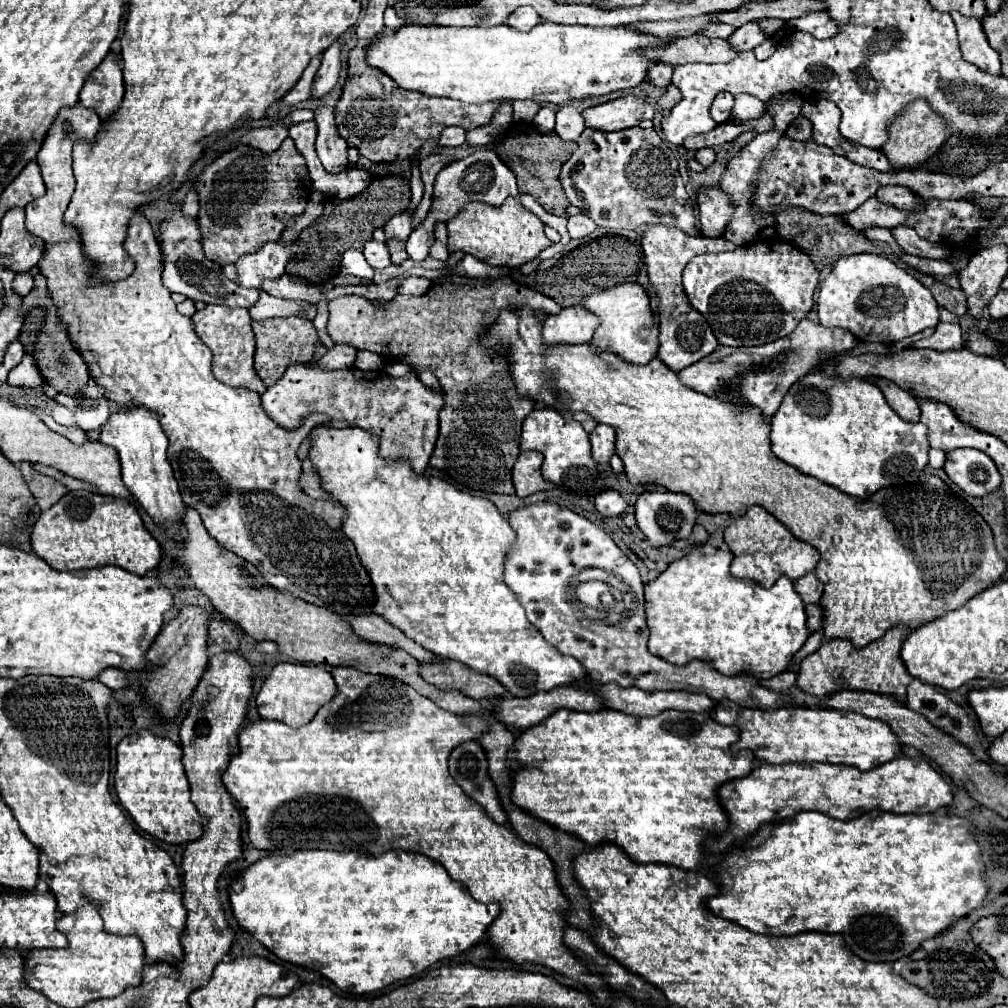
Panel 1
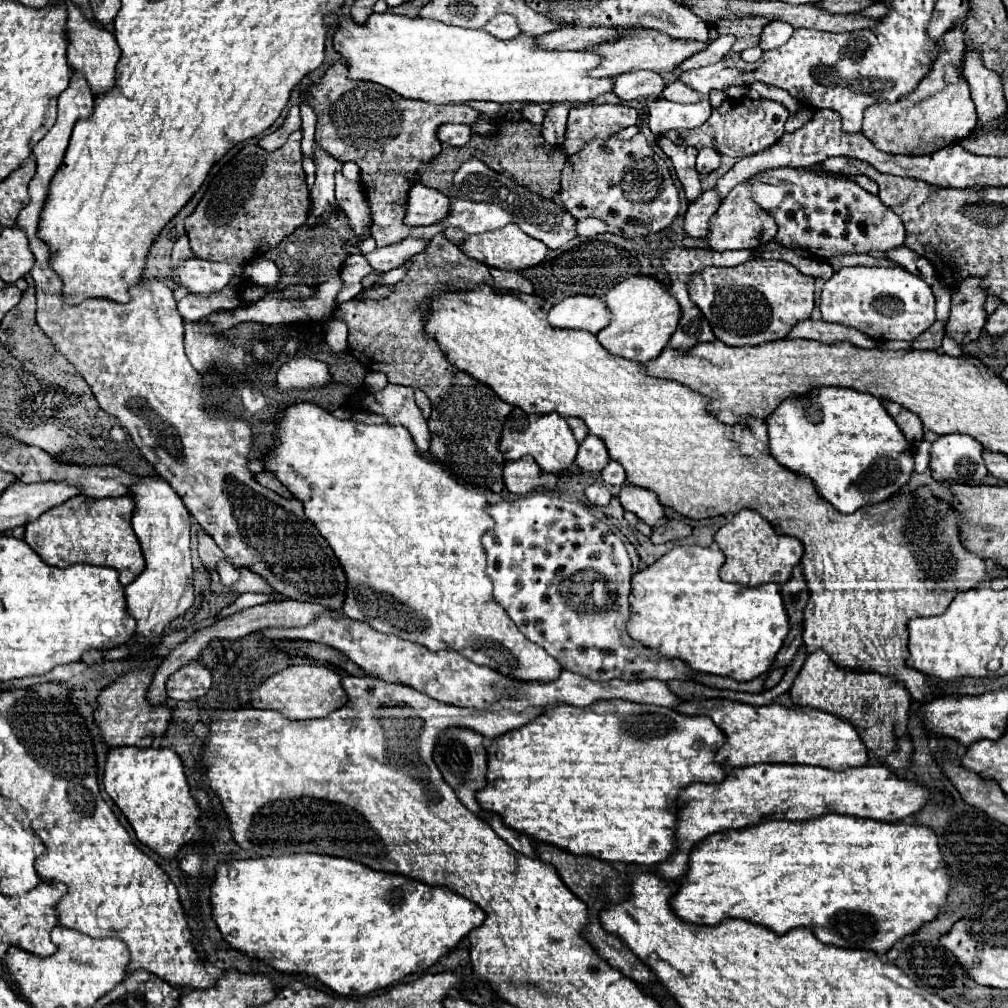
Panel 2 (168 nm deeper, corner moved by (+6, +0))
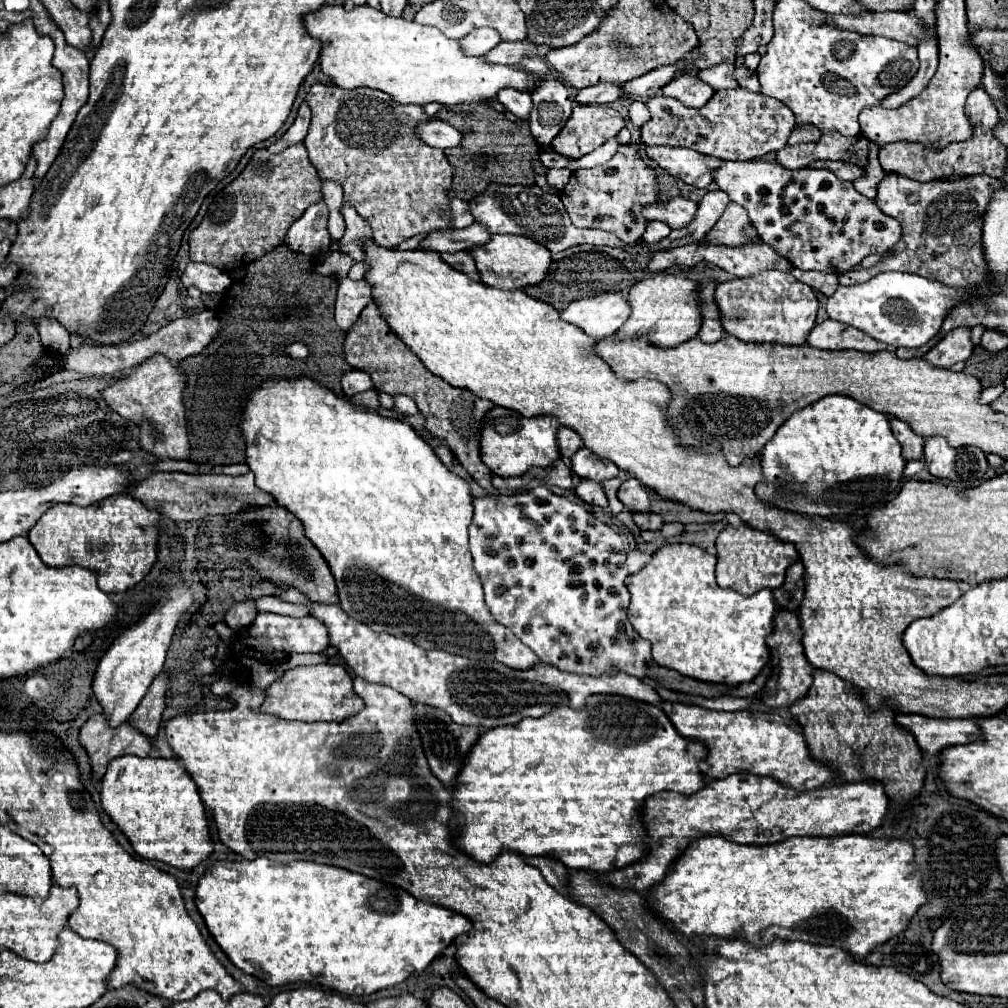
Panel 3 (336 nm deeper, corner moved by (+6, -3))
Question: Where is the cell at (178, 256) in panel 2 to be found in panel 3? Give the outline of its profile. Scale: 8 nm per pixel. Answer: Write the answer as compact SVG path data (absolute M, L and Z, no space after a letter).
M188 262L184 272L182 272L182 284L186 288L196 286L202 294L212 294L212 292L222 294L222 292L228 290L232 280L220 268L214 268L214 266L208 266L208 264Z

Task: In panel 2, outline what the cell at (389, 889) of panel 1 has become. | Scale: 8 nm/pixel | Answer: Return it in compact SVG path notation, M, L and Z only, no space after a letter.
M296 853L296 855L280 855L280 857L258 857L258 859L246 859L246 861L228 861L220 863L216 867L216 879L210 893L210 905L212 905L212 917L222 933L222 937L230 943L232 949L264 961L268 967L280 971L280 973L306 973L316 979L320 979L326 987L336 991L338 995L346 997L362 997L378 989L386 989L394 981L404 979L410 973L422 973L428 967L432 967L442 955L446 955L450 949L458 945L458 941L468 935L472 929L480 927L484 923L484 911L466 901L464 897L452 893L444 887L428 887L424 883L418 883L414 879L402 877L402 875L388 875L382 871L366 869L366 865L358 865L350 859L338 859L330 855L312 855L312 853Z

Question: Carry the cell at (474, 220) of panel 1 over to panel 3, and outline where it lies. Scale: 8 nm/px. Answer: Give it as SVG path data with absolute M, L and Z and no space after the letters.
M494 234L490 236L490 240L482 246L474 246L468 250L470 256L476 262L476 268L482 276L482 280L494 288L502 288L502 290L516 290L516 288L524 288L528 284L538 284L544 280L548 266L552 262L550 252L526 238L526 236L516 236L516 234Z

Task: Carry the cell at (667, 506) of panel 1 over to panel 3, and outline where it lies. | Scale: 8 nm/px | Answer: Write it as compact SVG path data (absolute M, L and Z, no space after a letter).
M628 478L626 482L622 482L622 486L618 488L618 498L632 512L642 512L642 514L650 512L652 498L646 492L646 488L634 478Z

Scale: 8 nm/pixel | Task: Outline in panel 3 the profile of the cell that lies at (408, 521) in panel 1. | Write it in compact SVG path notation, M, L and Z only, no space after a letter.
M300 378L300 380L280 380L280 382L268 380L258 390L254 390L250 394L250 400L244 410L242 432L246 438L246 464L256 474L258 488L262 488L264 492L270 492L276 498L278 506L288 508L298 520L302 520L306 536L310 536L310 540L322 552L322 556L326 558L326 562L336 578L340 606L348 616L370 626L374 632L386 632L386 634L392 634L398 638L406 638L406 640L414 642L416 646L428 648L428 650L438 648L438 650L466 656L472 660L486 660L486 662L496 660L514 670L532 668L538 662L534 652L528 646L524 646L522 640L518 640L510 632L510 628L496 624L496 620L490 616L490 610L484 604L482 582L472 568L472 556L470 556L470 548L468 548L468 526L472 522L472 510L474 510L472 508L474 496L472 496L470 484L466 480L462 480L460 476L456 476L454 472L450 472L440 462L440 458L434 454L434 450L408 424L404 424L400 420L384 418L378 414L370 414L364 408L352 406L350 400L346 400L346 396L336 396L334 392L326 390L320 384L316 384L308 378Z

